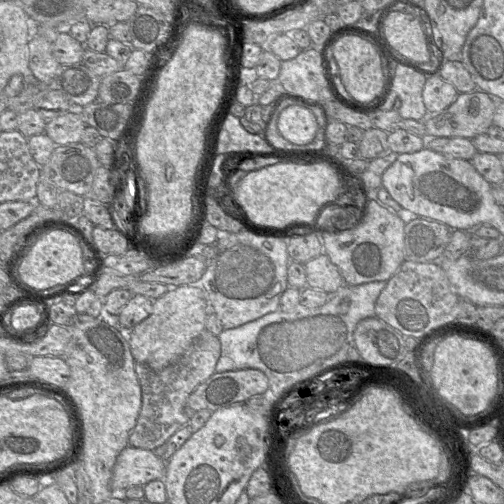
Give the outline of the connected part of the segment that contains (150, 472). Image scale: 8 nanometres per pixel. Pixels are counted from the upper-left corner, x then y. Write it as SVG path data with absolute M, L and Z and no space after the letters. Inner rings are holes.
M128 445L116 459L110 487L113 492L123 492L130 486L144 486L152 480L162 479L165 472L166 461L152 450Z

